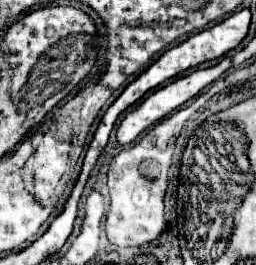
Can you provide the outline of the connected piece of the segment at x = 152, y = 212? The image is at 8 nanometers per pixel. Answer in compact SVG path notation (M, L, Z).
M215 82L206 92L198 96L190 106L174 112L171 116L158 122L150 132L146 132L132 148L126 148L122 152L118 152L108 168L108 188L110 188L110 208L108 208L108 216L106 216L106 236L112 244L116 246L142 246L154 238L160 236L162 228L164 228L164 194L168 188L168 168L172 162L172 150L174 150L174 142L180 134L180 130L184 128L184 122L188 120L188 116L192 116L210 96L216 94Z

